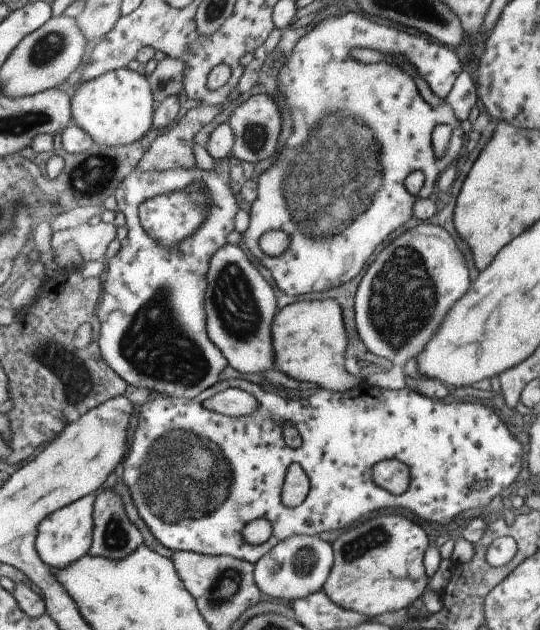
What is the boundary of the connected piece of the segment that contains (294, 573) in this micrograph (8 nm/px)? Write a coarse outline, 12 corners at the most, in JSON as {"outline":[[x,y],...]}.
{"outline":[[292,536],[255,565],[271,599],[323,590],[335,566],[333,545]]}

